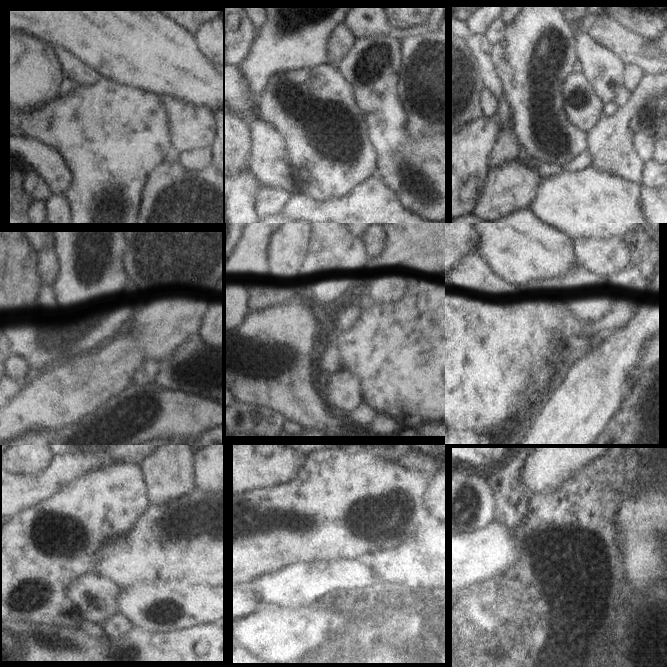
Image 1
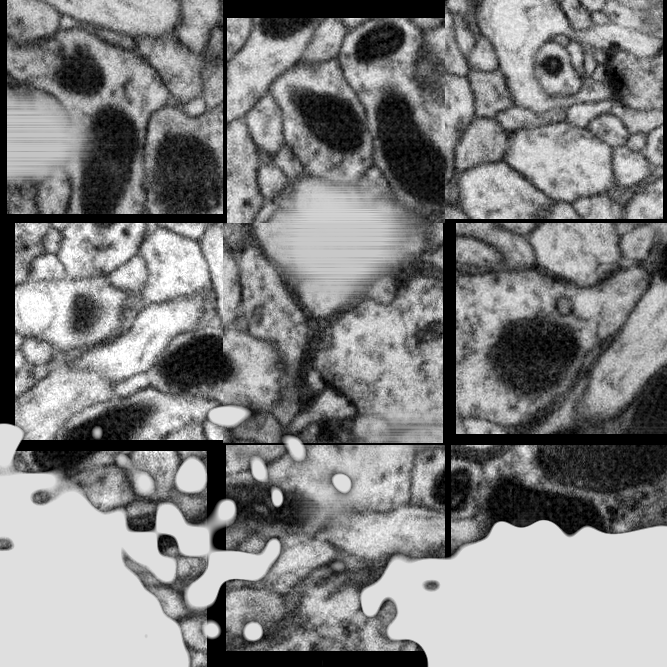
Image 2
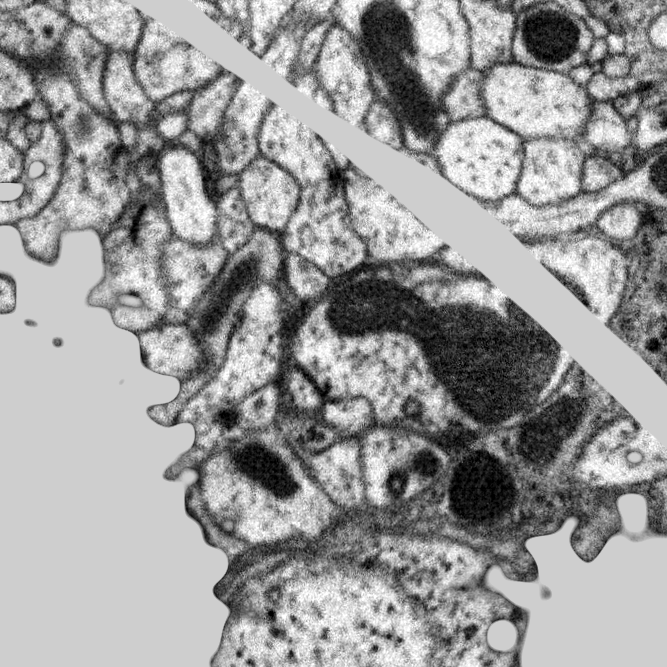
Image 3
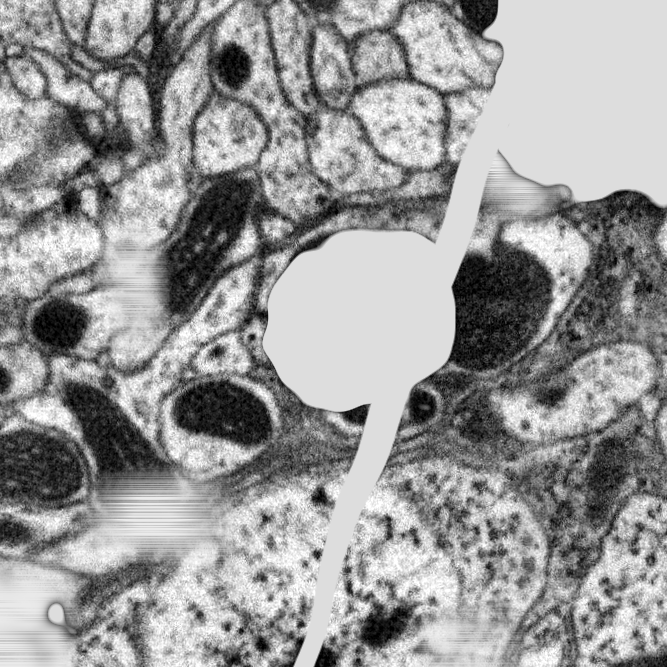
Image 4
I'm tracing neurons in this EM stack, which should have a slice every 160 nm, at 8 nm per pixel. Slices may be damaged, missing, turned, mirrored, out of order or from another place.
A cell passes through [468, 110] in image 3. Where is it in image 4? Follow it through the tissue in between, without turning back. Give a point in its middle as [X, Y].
[377, 57]

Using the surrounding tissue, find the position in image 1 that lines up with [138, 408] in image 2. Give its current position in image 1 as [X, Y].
[122, 394]

